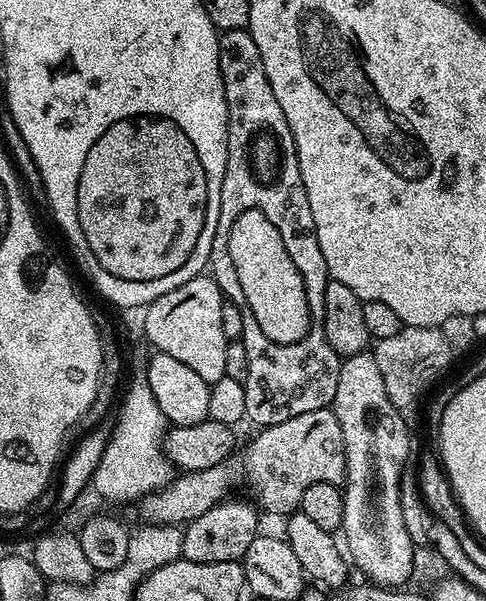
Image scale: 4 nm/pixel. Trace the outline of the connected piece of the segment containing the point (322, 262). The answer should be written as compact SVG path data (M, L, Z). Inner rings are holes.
M225 29L219 38L220 70L228 104L228 162L220 196L220 218L212 244L210 275L218 283L225 298L235 303L238 311L245 315L250 304L246 301L238 275L233 272L232 262L227 255L228 230L232 217L236 217L244 206L263 205L272 221L292 221L292 233L296 233L296 237L292 237L292 241L296 241L296 245L292 245L292 257L295 257L307 278L308 294L317 323L308 341L288 347L288 341L266 341L270 337L268 333L260 333L250 318L244 316L242 319L242 340L246 347L246 359L250 359L250 375L243 381L246 418L249 422L253 421L256 427L263 427L286 423L286 419L294 419L294 415L306 415L306 411L329 408L338 391L342 358L332 350L330 343L326 343L324 292L330 278L326 259L322 259L322 251L318 247L314 215L310 215L310 199L306 199L306 187L302 183L302 171L298 167L290 123L286 123L286 115L282 115L282 107L278 107L278 99L274 99L274 91L262 67L262 55L258 55L258 43L254 43L251 33L247 29ZM256 129L284 133L284 141L280 141L280 145L284 145L284 169L280 169L280 177L276 177L276 181L272 181L272 177L268 177L268 181L260 181L260 177L252 173L252 165L248 165L248 137L252 137Z

